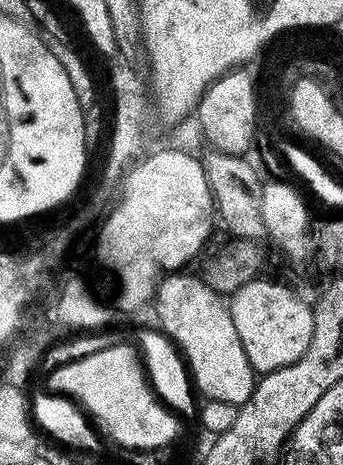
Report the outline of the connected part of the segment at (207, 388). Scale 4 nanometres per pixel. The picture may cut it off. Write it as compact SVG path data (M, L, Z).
M177 272L167 275L161 282L160 289L156 291L154 307L156 306L156 314L164 325L163 333L182 351L187 369L190 371L191 381L197 391L200 389L205 394L203 396L205 399L222 400L239 407L250 400L252 390L258 381L257 375L242 348L242 340L238 340L238 328L234 328L229 303L219 291L209 286L203 277L195 278L194 275L188 273Z

